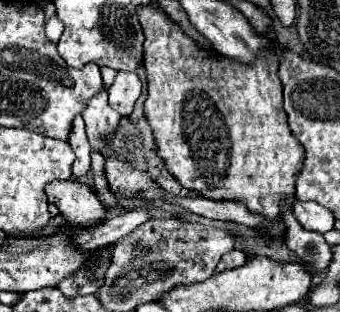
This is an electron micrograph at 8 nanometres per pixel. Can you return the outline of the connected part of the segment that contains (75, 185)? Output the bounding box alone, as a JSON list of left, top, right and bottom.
[48,180,106,226]

